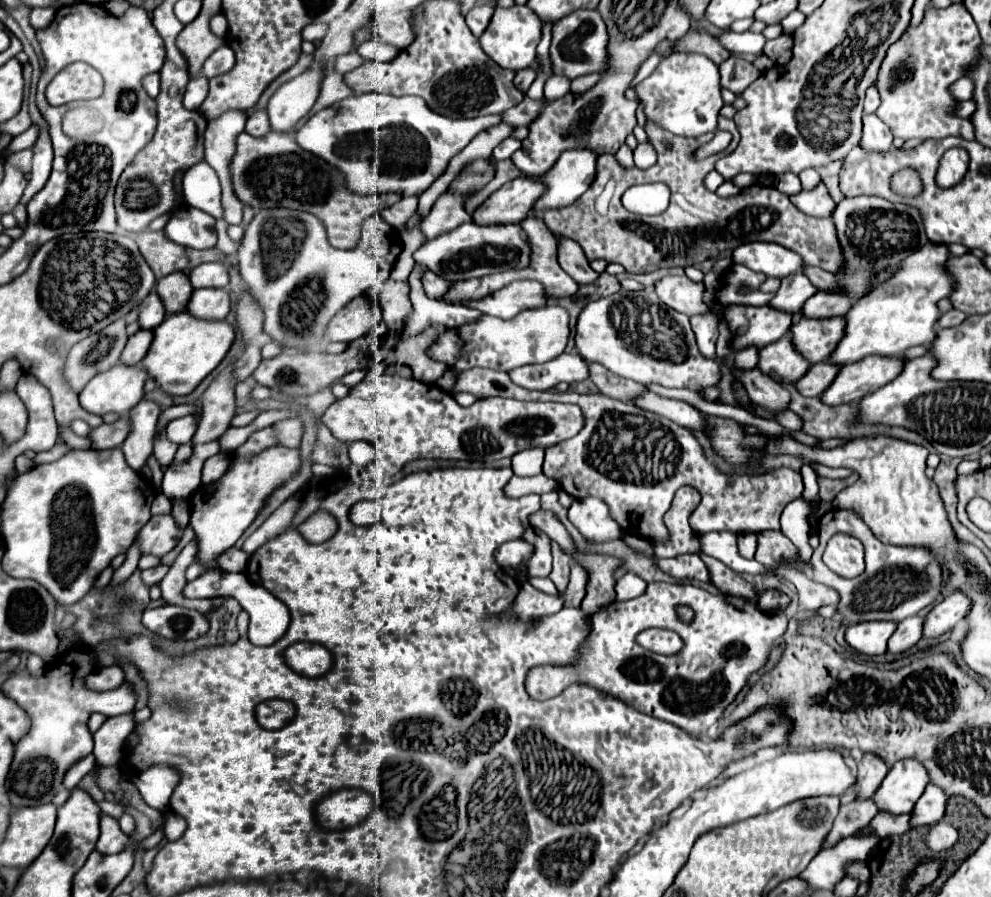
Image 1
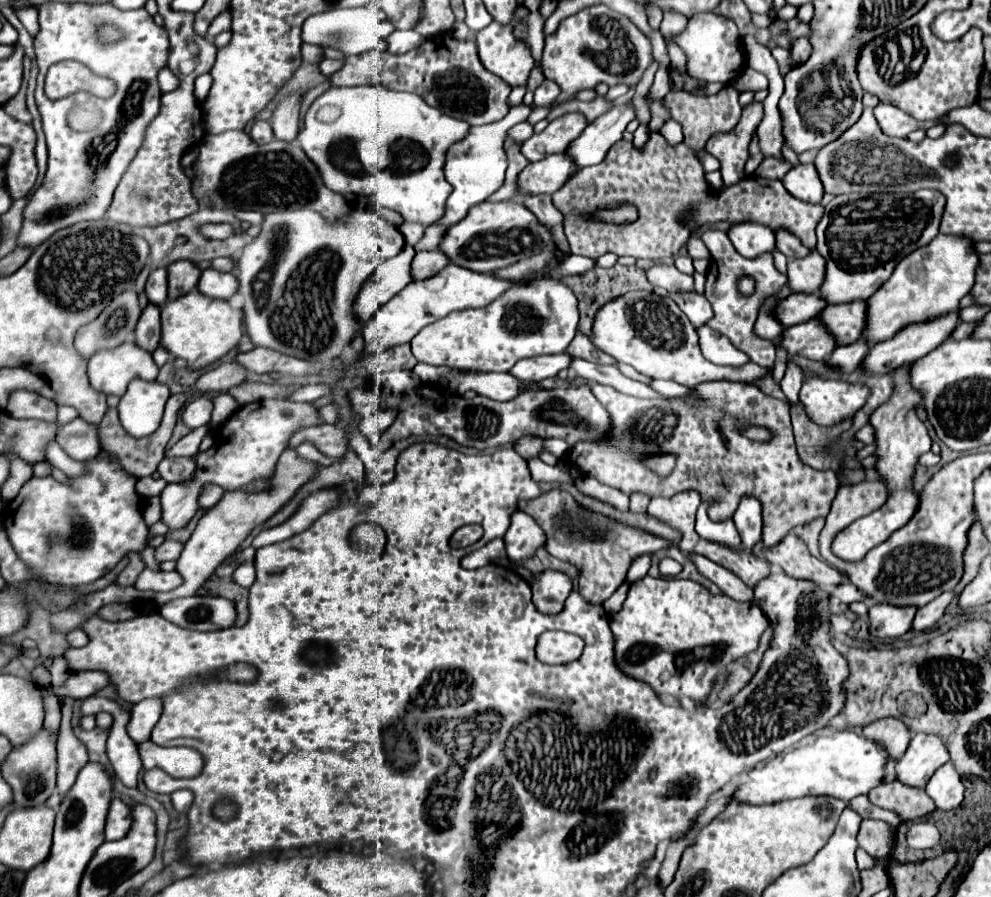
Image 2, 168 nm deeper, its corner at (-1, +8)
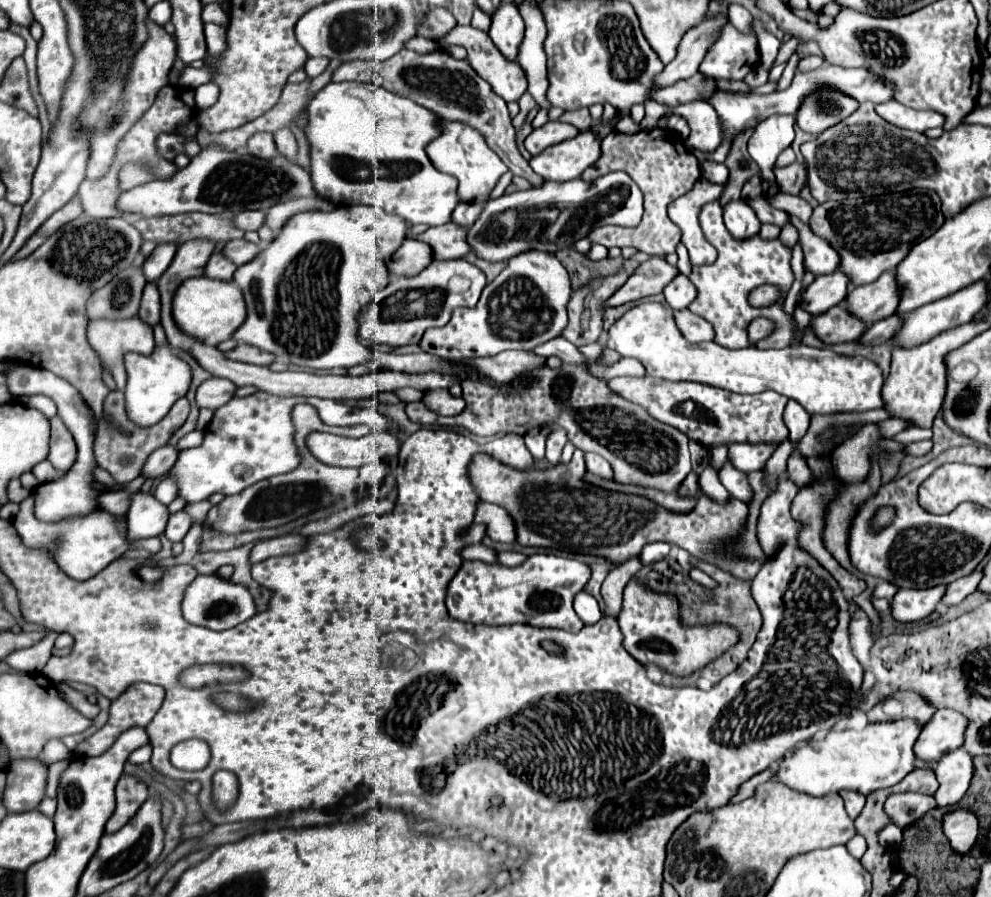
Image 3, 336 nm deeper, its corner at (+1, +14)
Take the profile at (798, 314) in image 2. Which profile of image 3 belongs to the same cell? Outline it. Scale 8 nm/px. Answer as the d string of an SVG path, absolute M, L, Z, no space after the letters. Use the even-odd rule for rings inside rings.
M837 270L833 274L817 276L815 282L801 294L801 304L813 316L823 314L825 310L841 304L849 294L849 278Z

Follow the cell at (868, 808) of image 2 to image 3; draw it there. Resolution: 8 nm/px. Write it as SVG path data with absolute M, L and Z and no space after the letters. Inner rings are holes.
M905 792L905 794L891 794L885 802L885 812L897 826L909 826L915 820L921 820L935 806L937 806L935 798L929 794Z

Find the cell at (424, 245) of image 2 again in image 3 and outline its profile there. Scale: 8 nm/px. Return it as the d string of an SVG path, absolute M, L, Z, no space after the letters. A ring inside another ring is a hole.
M461 202L453 212L453 222L461 224L461 226L469 226L479 218L481 210L483 210L483 204L477 204L477 202L475 204L465 204L465 202Z

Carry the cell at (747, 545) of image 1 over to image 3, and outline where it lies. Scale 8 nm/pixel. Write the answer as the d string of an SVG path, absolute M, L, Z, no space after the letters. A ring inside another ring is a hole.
M727 462L721 470L719 470L719 480L721 484L727 488L729 494L733 494L735 498L749 502L751 500L751 488L747 484L747 476L745 472L739 472L731 462Z

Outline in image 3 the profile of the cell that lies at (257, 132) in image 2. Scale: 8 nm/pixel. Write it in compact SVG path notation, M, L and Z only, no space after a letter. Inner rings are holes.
M259 132L249 140L249 154L257 158L275 158L277 156L277 146L273 142L273 136L267 132Z

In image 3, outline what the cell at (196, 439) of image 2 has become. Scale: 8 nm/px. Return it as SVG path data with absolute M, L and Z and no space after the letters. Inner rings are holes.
M163 446L147 458L147 462L143 466L143 476L147 480L163 478L169 474L169 470L173 468L175 462L177 462L177 450L173 446Z

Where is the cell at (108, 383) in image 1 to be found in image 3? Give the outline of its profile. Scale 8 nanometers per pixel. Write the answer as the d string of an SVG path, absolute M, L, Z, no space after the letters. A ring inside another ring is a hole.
M139 316L125 318L125 322L109 322L109 320L89 322L87 338L93 350L97 350L103 366L107 366L113 372L117 390L123 390L127 380L123 356L127 352L151 354L151 350L155 348L153 328L145 326L145 322L141 322Z

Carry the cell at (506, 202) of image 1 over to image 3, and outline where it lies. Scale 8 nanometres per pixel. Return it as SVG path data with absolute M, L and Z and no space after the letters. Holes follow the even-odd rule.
M579 132L575 138L547 148L543 154L533 156L529 166L543 180L565 182L581 178L583 170L593 166L601 156L601 140L593 132Z

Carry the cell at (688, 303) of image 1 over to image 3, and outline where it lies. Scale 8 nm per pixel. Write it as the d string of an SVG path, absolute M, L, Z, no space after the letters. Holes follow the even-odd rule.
M649 258L641 262L627 282L605 302L605 306L621 306L641 298L649 298L663 292L663 286L677 276L677 268L667 264L663 258Z

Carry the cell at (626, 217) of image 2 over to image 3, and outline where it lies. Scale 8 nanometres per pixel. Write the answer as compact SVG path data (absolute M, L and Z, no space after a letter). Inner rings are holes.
M609 172L593 182L585 182L581 178L569 180L569 182L543 182L537 188L525 190L525 192L513 192L505 194L497 200L487 202L483 214L469 230L469 244L473 252L477 252L481 258L499 262L513 258L515 254L523 250L545 250L545 252L557 252L565 246L573 246L577 240L585 238L589 230L595 230L599 226L617 224L617 226L637 226L643 216L643 194L639 186L629 178L625 172Z

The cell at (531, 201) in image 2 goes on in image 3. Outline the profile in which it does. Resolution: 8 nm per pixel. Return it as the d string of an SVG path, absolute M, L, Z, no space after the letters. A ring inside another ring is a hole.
M401 50L401 54L395 54L385 62L357 60L341 64L333 72L331 82L347 82L347 80L377 84L385 90L391 90L403 98L417 102L419 106L431 110L441 120L457 120L477 128L487 138L489 148L499 154L499 158L507 164L507 168L515 176L523 176L533 186L541 186L541 178L529 168L529 162L521 156L515 144L515 128L511 124L507 104L493 90L489 90L489 84L485 80L477 78L475 70L469 66L467 60L455 60L447 52L417 54L411 50Z

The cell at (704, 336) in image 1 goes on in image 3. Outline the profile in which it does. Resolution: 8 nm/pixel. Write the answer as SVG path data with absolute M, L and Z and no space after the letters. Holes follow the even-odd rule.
M677 274L677 278L673 278L673 282L669 282L669 284L665 286L663 294L665 294L667 304L669 304L673 310L683 310L683 308L687 308L687 306L695 300L697 290L695 290L695 286L689 282L687 276Z

